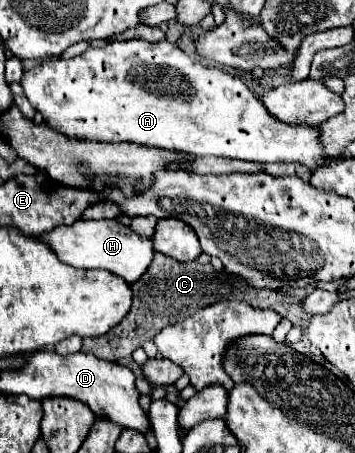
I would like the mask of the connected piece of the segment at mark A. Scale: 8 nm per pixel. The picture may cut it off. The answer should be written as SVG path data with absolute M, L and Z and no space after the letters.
M125 40L125 42L111 42L105 48L87 48L83 54L71 58L71 60L61 60L61 58L53 58L53 60L45 60L39 66L35 66L33 70L27 70L21 78L21 86L25 90L25 96L29 98L31 106L35 110L39 110L45 118L47 124L57 126L59 132L67 134L69 138L83 138L83 140L95 140L95 142L135 142L135 144L145 144L145 146L157 146L157 148L165 148L165 150L177 150L177 152L185 152L191 156L225 156L225 158L239 158L239 160L249 160L249 162L295 162L301 166L307 166L309 170L317 170L321 166L327 166L331 160L337 160L333 156L327 156L323 152L321 146L321 130L319 128L311 128L311 126L289 126L289 124L281 124L279 120L273 120L273 116L269 116L269 112L265 112L265 106L259 102L259 98L243 84L241 78L223 72L221 68L213 68L213 66L205 66L199 60L191 60L183 50L179 50L175 44L161 40L157 44L145 42L145 40Z

